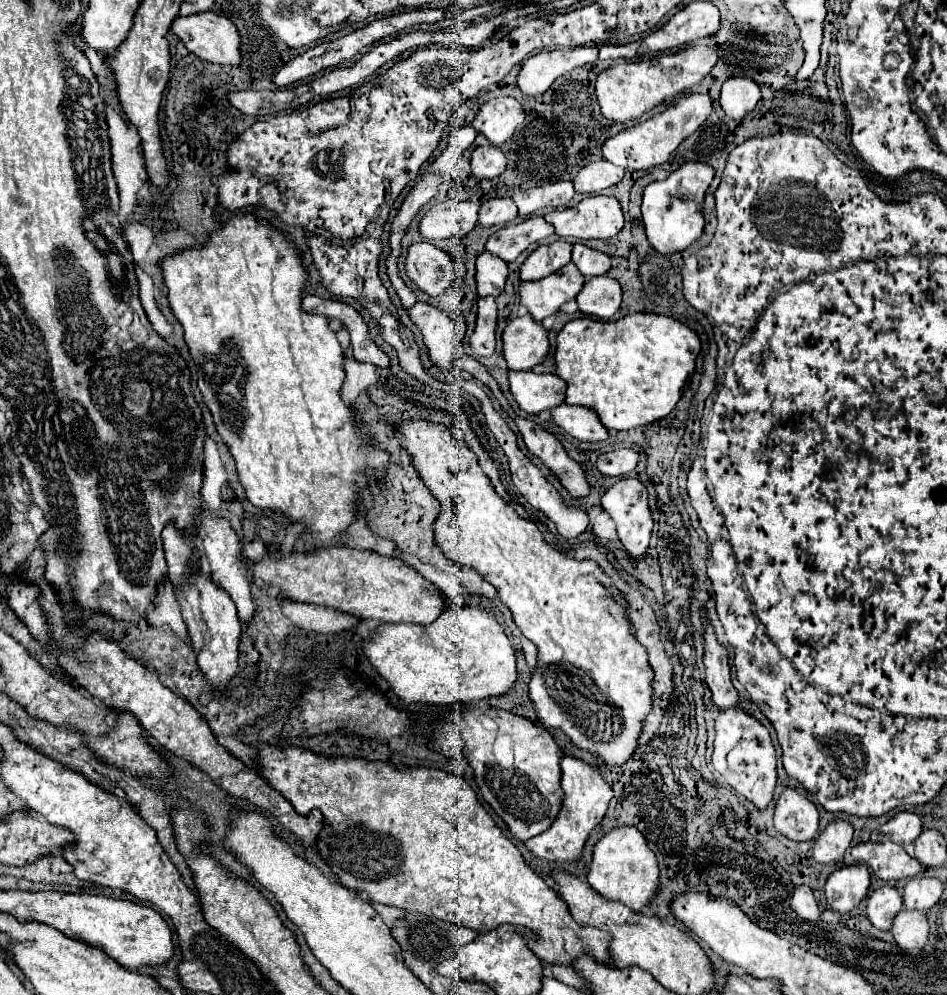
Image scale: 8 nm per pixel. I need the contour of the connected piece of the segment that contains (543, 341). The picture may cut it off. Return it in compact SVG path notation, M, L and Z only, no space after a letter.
M529 314L511 320L503 330L503 356L509 370L531 370L549 352L547 330Z

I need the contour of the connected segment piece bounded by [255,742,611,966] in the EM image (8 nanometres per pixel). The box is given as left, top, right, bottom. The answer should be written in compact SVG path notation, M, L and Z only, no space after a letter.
M267 742L257 744L255 764L259 774L267 778L299 814L309 814L313 808L321 810L323 828L317 836L317 850L339 884L347 890L365 892L373 902L457 922L475 932L489 932L501 924L515 926L519 934L523 934L523 928L529 928L537 936L535 940L527 938L529 948L537 958L551 964L571 966L581 954L609 962L611 936L571 918L567 904L525 864L521 852L503 836L465 780L437 768L397 768L381 760L327 758L313 750L297 746L281 748Z

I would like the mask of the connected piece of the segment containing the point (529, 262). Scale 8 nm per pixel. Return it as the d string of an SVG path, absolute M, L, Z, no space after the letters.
M563 240L543 244L543 246L537 246L527 256L527 260L521 264L519 278L525 282L541 280L541 278L557 272L559 268L563 268L569 262L571 262L571 244L567 244Z

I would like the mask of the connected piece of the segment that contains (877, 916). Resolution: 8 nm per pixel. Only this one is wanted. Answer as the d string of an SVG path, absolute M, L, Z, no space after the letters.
M881 886L871 896L867 896L867 918L879 930L891 930L893 918L901 908L901 894L893 886Z

